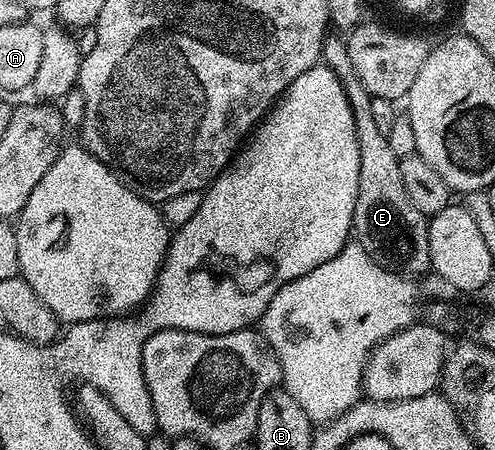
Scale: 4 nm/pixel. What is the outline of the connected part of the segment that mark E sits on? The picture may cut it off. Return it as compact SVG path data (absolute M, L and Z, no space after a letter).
M326 34L321 50L324 66L339 77L355 117L357 140L359 141L359 189L355 197L353 230L356 242L378 263L382 263L398 273L408 273L418 277L430 270L429 261L429 219L407 197L407 188L403 186L403 176L399 173L400 159L391 149L391 141L386 131L379 129L375 117L371 114L373 96L359 81L359 73L351 65L349 44L340 34Z

